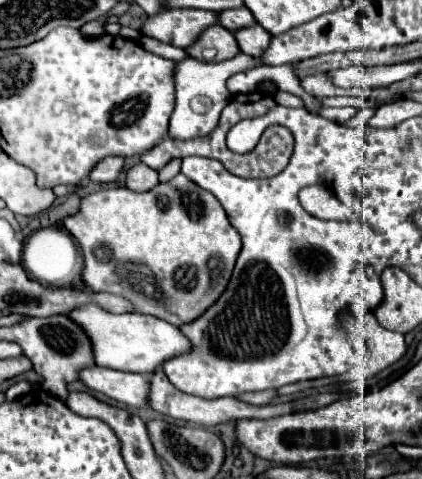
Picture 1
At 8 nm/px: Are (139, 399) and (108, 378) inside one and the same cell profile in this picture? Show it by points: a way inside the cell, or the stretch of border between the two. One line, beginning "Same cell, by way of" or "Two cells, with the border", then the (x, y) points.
Same cell, by way of (123, 389)

